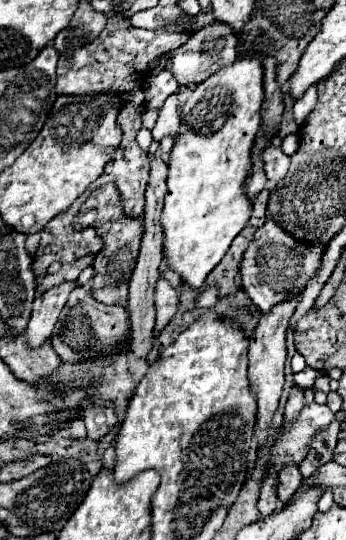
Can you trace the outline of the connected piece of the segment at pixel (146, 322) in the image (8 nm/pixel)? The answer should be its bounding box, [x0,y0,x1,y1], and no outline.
[129,157,167,359]

